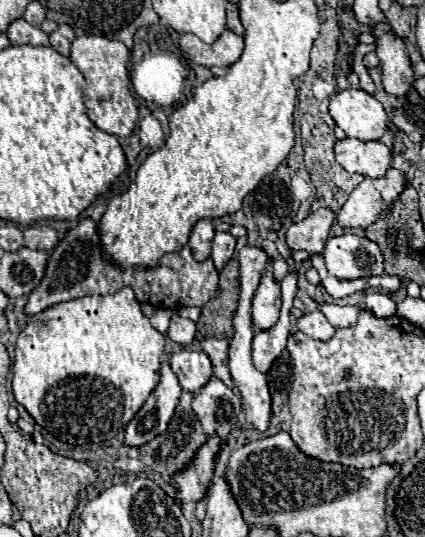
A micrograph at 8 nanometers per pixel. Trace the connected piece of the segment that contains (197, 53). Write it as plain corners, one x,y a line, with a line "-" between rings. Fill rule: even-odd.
224,31
212,45
202,43
196,35
180,35
180,47
188,51
192,63
204,67
228,67
242,55
244,41
232,31

